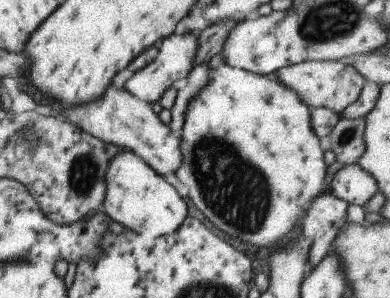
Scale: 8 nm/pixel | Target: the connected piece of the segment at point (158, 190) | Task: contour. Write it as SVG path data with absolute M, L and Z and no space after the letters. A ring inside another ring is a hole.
M120 149L106 170L106 198L101 211L114 222L138 234L152 230L160 236L172 236L186 220L188 204L172 184L135 152Z

